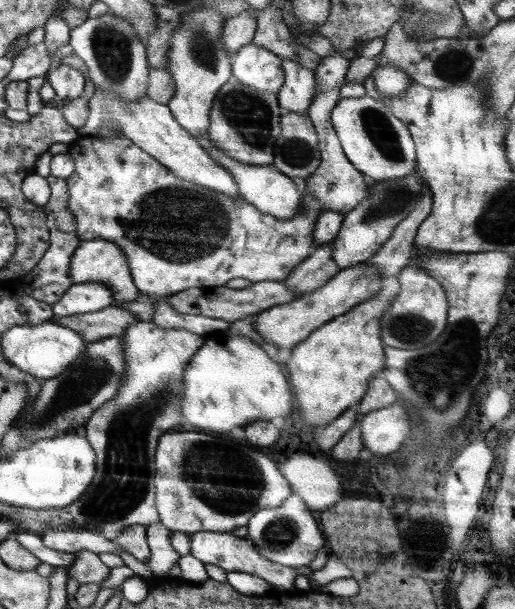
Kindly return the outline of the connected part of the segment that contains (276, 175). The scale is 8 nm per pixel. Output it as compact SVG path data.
M207 134L198 137L198 140L200 140L202 146L206 148L206 153L208 153L218 165L223 166L232 175L234 183L236 183L236 187L238 187L240 197L248 202L250 208L258 209L260 212L263 212L263 214L275 216L280 220L288 220L296 213L299 213L303 193L300 182L293 180L288 175L282 174L278 169L274 168L274 166L240 164L240 162L232 160L224 150L220 150L218 146L211 144L211 140Z

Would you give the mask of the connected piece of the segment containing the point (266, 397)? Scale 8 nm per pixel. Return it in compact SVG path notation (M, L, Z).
M221 331L205 337L204 344L194 353L183 374L183 401L180 413L185 424L194 424L200 430L228 432L236 426L246 426L257 420L271 421L292 414L292 390L280 365L258 344L248 337Z

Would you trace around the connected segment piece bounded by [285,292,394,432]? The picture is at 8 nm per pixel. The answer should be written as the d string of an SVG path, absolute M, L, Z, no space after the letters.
M378 292L342 316L329 320L292 348L291 356L285 362L286 368L300 406L300 418L308 428L313 428L313 432L356 406L367 391L370 380L384 368L385 344L380 338L379 320L393 298Z

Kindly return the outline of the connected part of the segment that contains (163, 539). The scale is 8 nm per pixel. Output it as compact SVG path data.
M162 523L147 524L145 527L151 557L144 563L152 570L152 577L163 578L181 557L171 544L173 531Z

